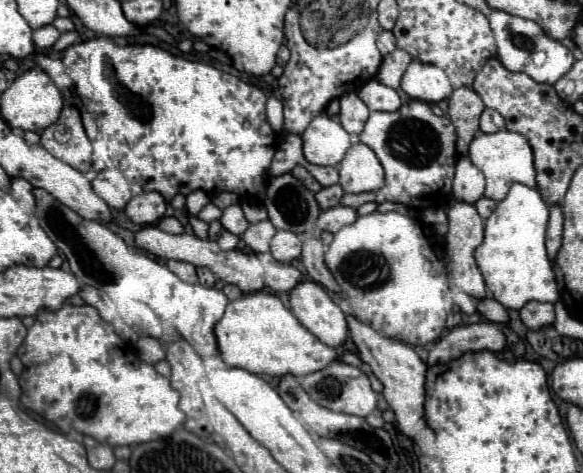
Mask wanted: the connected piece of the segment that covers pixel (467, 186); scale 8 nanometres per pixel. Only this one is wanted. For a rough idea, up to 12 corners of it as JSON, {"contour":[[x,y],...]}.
{"contour":[[467,156],[459,158],[453,196],[475,204],[483,196],[485,176]]}

